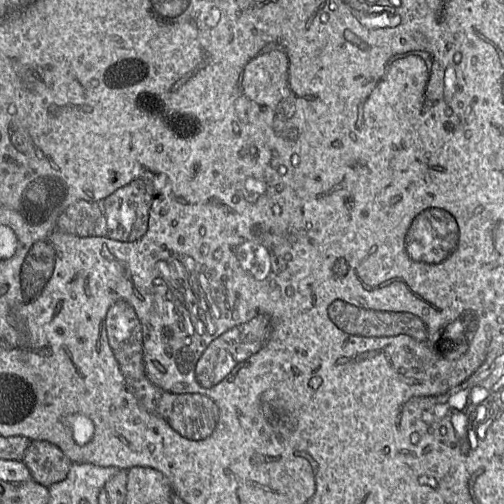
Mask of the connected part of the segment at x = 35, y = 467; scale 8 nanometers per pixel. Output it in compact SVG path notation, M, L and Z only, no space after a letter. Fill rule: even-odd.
M45 440L31 441L22 461L33 480L47 488L64 480L72 463L59 447Z

